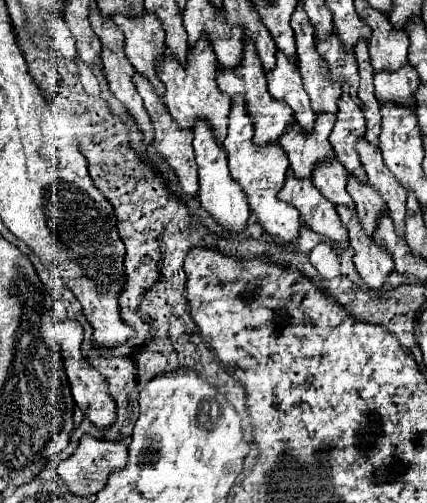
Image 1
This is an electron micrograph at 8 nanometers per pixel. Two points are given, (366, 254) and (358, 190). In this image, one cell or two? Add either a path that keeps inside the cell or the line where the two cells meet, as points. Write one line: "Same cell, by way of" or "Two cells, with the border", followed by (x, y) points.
Two cells, with the border (355, 209), (357, 210), (357, 215), (359, 216), (359, 221), (360, 224), (363, 226), (364, 232), (367, 233), (368, 236), (372, 236)

